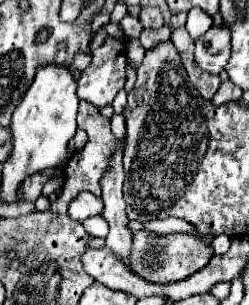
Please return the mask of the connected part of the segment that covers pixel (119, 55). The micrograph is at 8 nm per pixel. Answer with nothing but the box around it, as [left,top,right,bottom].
[78,35,126,105]

